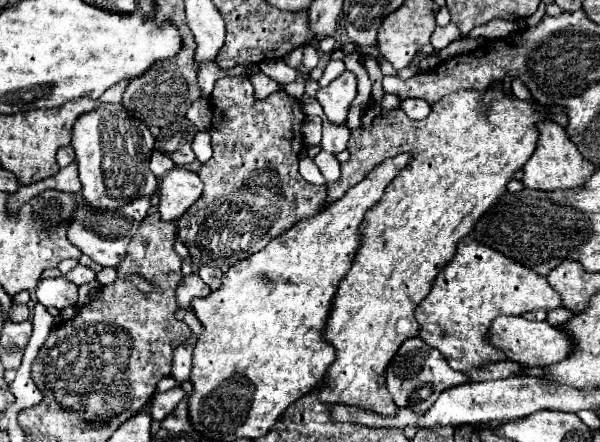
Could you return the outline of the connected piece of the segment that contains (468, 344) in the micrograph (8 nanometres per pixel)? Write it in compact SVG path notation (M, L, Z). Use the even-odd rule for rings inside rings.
M466 236L458 242L454 258L436 276L430 294L416 306L414 314L420 324L418 336L432 348L438 348L450 368L462 372L504 360L504 354L486 340L488 326L494 318L502 314L520 316L530 310L550 310L558 306L562 306L562 300L558 292L548 286L546 278Z

